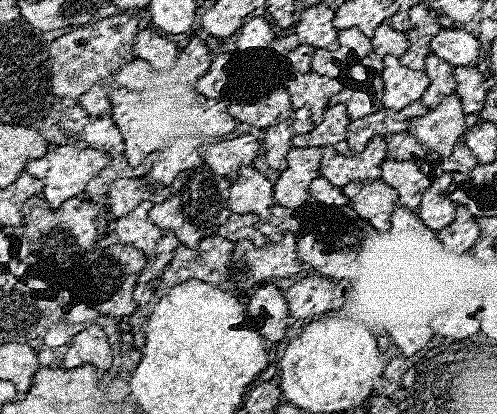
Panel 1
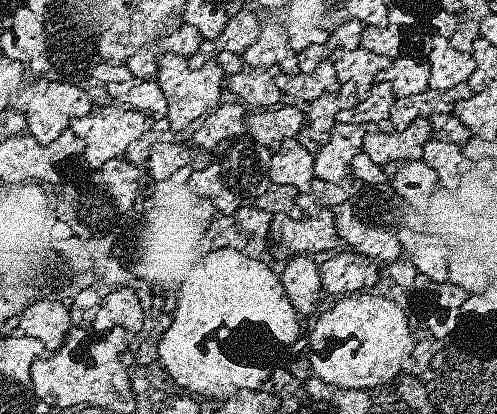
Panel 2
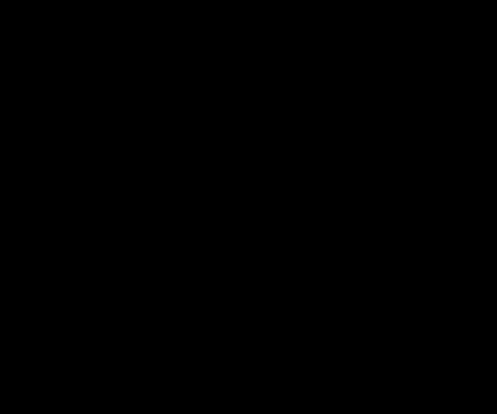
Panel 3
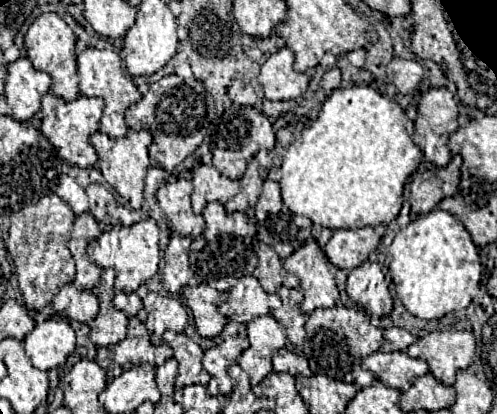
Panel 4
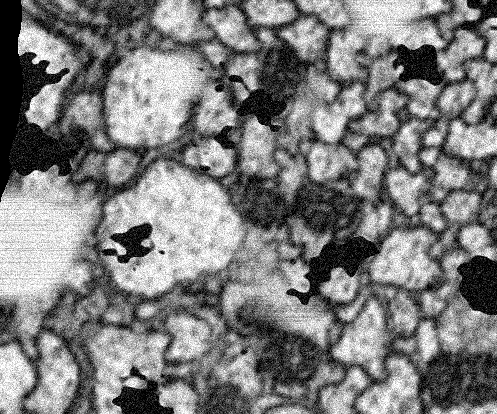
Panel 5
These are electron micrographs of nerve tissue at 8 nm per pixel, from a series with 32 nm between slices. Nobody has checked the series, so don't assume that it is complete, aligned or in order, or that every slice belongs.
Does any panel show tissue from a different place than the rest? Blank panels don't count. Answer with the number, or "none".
none

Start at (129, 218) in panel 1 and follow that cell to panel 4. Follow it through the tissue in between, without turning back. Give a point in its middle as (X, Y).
(209, 184)

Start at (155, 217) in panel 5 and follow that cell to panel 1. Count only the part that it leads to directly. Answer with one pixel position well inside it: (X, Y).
(200, 351)

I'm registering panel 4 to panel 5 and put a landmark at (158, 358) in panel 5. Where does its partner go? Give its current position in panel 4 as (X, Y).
(297, 46)

